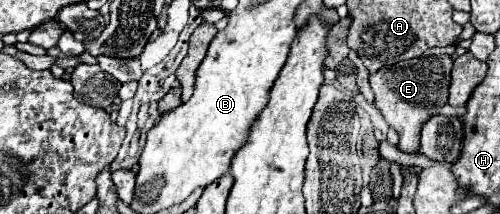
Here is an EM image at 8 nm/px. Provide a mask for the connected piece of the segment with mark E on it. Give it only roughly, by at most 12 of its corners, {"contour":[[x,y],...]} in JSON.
{"contour":[[452,57],[370,73],[376,107],[418,151],[422,125],[448,101]]}

